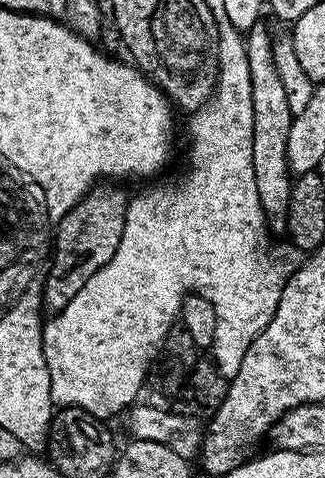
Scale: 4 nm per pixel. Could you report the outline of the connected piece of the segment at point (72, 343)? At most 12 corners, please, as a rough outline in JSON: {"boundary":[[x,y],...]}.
{"boundary":[[221,30],[176,184],[44,324],[52,402],[131,408],[187,295],[232,380],[290,267],[254,181],[246,39]]}

